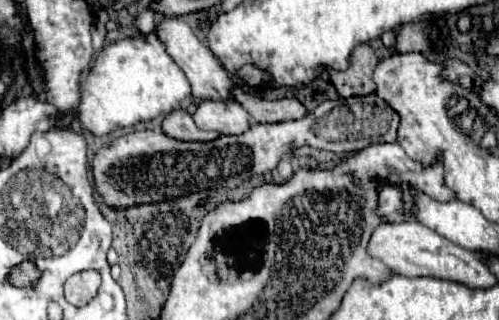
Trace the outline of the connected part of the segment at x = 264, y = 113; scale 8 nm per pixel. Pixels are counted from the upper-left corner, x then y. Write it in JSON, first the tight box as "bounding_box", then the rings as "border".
{"bounding_box":[233,87,307,123],"border":[[[235,87],[233,93],[257,123],[281,123],[281,121],[301,119],[307,115],[305,105],[297,99],[267,101],[267,99],[253,95],[253,93],[245,93],[239,87]]]}

